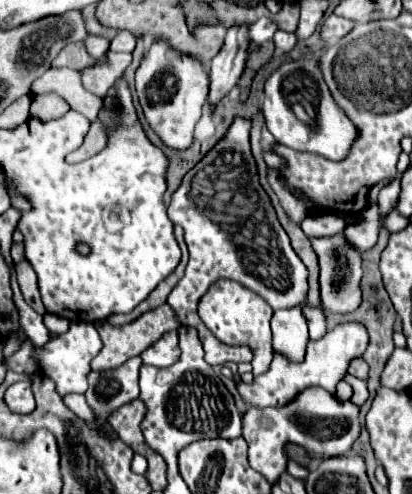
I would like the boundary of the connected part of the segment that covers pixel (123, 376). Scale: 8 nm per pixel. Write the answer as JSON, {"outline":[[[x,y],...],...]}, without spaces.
{"outline":[[[135,356],[131,360],[127,360],[123,366],[115,368],[115,370],[107,370],[107,372],[91,372],[89,374],[89,388],[87,388],[87,404],[91,406],[91,410],[95,412],[97,424],[107,426],[107,418],[123,404],[131,402],[133,398],[139,396],[139,368],[141,368],[141,358]]]}

